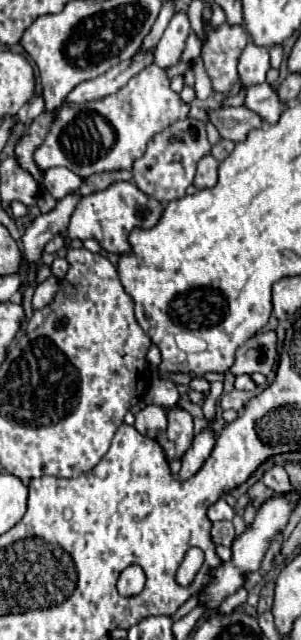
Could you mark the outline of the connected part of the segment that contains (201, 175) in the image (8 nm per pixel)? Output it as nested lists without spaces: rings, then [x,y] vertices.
[[[205,155],[205,157],[199,159],[197,175],[195,175],[195,181],[193,181],[197,185],[197,189],[205,189],[205,187],[215,185],[217,167],[219,167],[219,163],[217,163],[217,159],[213,155]]]

